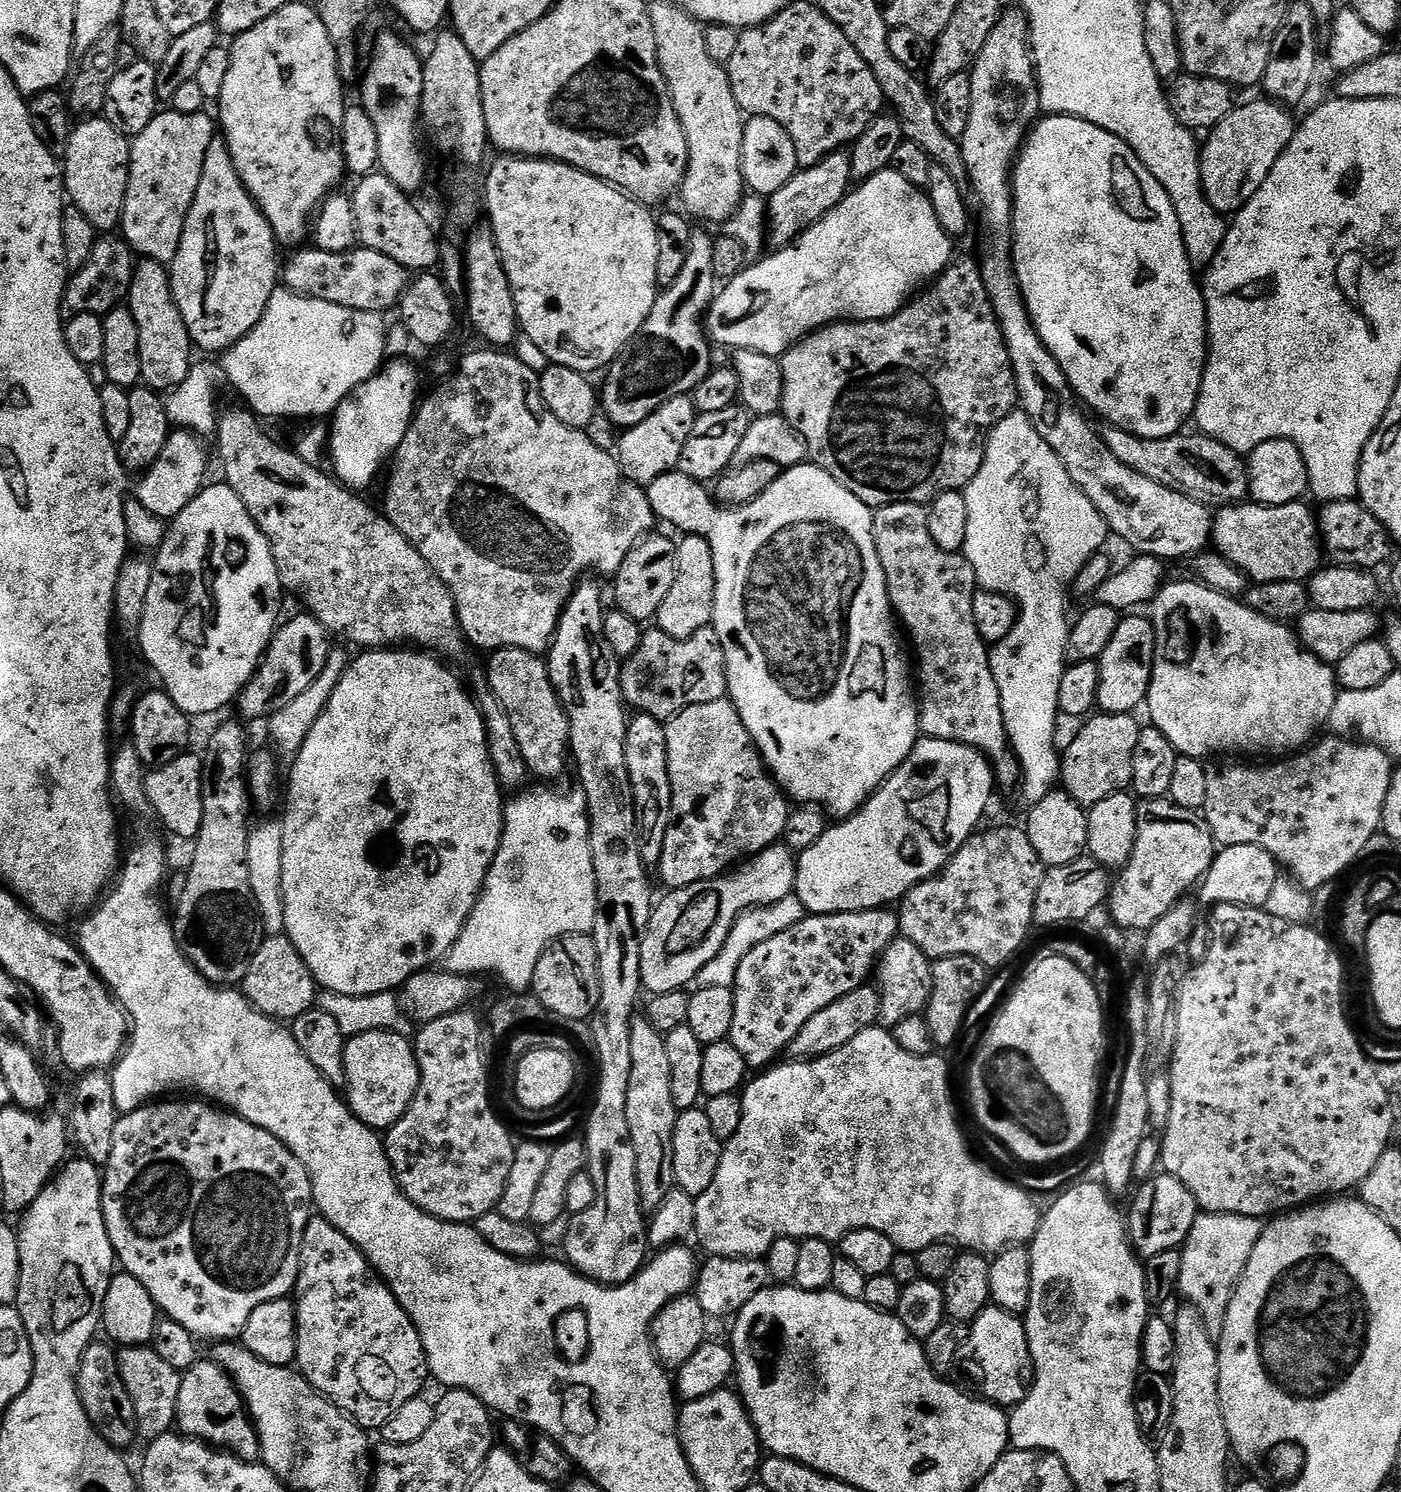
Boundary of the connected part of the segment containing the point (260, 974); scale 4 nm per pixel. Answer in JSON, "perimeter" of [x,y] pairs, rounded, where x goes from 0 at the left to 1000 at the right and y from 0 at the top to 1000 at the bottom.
{"perimeter":[[[204,626],[189,627],[178,645],[178,650],[176,650],[173,664],[188,681],[193,681],[198,685],[213,683],[221,678],[227,670],[227,660],[221,647],[218,647],[216,639],[213,639],[210,631]]]}

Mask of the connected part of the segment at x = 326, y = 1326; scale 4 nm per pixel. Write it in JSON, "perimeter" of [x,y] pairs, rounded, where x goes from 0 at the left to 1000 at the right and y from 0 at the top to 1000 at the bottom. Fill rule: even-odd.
{"perimeter":[[[228,814],[223,814],[218,822],[218,827],[216,832],[216,840],[214,841],[214,853],[210,864],[210,873],[211,875],[211,916],[214,922],[222,926],[223,930],[229,936],[232,936],[237,942],[246,946],[258,957],[273,958],[276,956],[276,953],[278,953],[278,950],[281,950],[281,948],[284,948],[284,945],[287,945],[287,942],[290,942],[290,940],[293,940],[296,936],[300,935],[301,931],[300,930],[302,929],[303,924],[304,926],[306,924],[307,920],[305,919],[305,911],[301,902],[301,897],[298,894],[296,886],[291,883],[290,878],[284,873],[284,870],[281,870],[281,867],[277,864],[276,861],[266,852],[266,848],[258,840],[258,838],[256,838],[256,835],[253,835],[253,832],[250,832],[250,830],[247,830],[243,824]]]}

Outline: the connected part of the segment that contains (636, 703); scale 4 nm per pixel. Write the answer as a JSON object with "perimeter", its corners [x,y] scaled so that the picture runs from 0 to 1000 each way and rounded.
{"perimeter":[[[510,421],[498,422],[498,425],[490,429],[478,428],[478,425],[470,422],[465,423],[459,424],[457,432],[445,443],[443,448],[444,465],[449,475],[476,484],[493,473],[520,466],[520,450]]]}

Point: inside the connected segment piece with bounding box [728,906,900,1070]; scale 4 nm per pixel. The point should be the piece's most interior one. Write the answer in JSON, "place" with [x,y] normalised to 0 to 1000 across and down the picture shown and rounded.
{"place":[559,658]}

